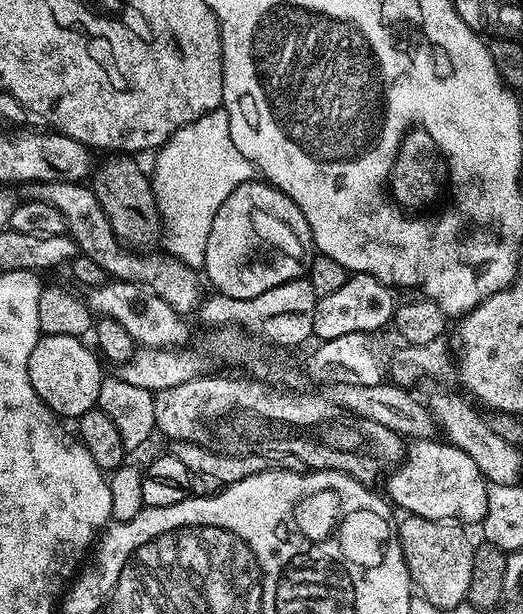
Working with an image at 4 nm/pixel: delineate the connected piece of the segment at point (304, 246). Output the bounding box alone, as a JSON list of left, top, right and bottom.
[203,180,314,298]

